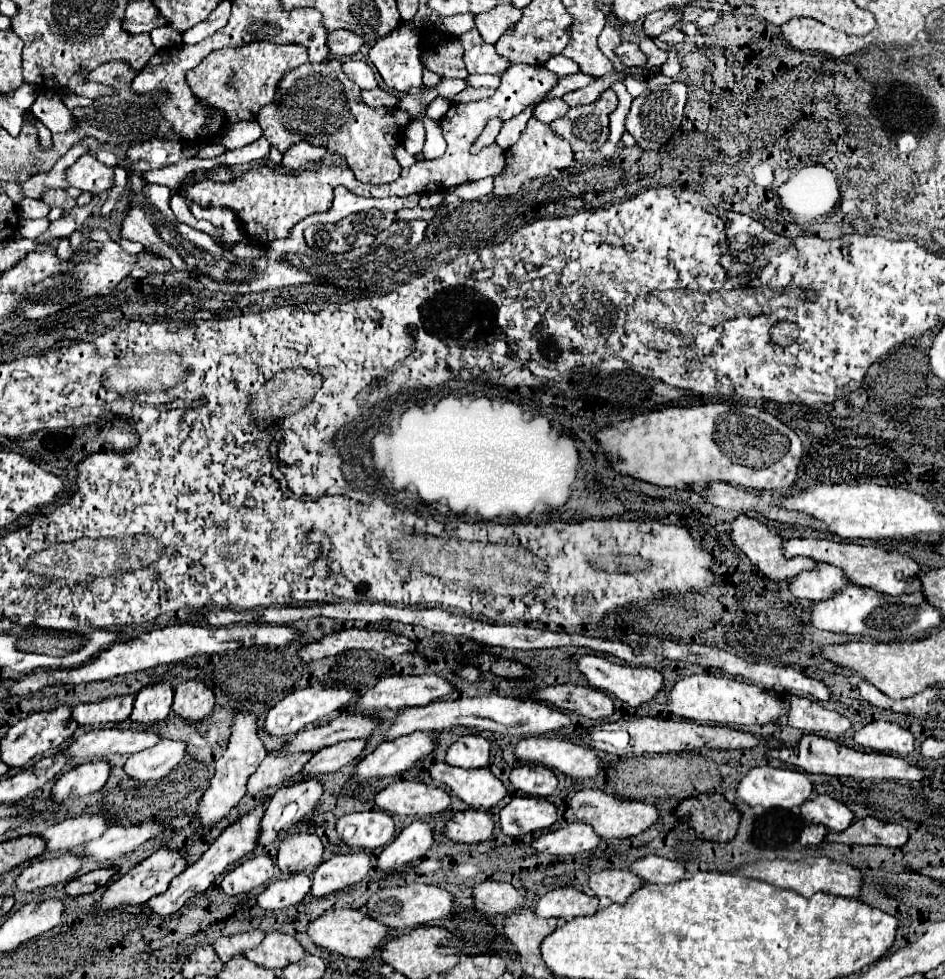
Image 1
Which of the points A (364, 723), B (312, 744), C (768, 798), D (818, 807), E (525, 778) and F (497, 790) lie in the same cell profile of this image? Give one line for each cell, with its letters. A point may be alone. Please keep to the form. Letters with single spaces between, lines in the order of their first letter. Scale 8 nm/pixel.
A B
C
D
E
F

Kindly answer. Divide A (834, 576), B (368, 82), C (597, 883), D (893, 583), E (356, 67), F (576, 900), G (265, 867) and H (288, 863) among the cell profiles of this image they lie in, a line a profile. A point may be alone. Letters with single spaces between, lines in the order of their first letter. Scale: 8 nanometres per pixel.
A
B E
C
D
F
G
H

